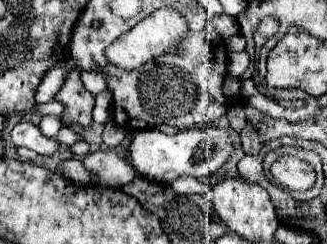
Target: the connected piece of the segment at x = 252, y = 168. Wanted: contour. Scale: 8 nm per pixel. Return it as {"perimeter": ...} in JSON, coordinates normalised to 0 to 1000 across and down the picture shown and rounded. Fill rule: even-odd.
{"perimeter":[[[804,627],[798,635],[749,635],[737,660],[731,660],[731,717],[737,717],[737,734],[749,734],[749,742],[761,742],[761,750],[786,750],[786,758],[798,758],[804,775],[817,775],[823,791],[829,791],[829,816],[841,824],[841,832],[853,832],[859,824],[859,783],[853,783],[853,766],[841,766],[817,725],[810,725],[810,709],[804,709]]]}

